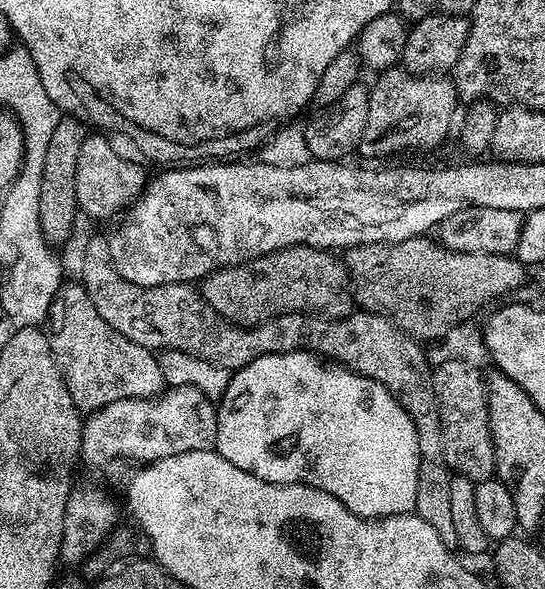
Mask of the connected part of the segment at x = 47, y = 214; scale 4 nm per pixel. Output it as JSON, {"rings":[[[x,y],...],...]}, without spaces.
{"rings":[[[64,115],[58,125],[54,125],[54,134],[46,148],[46,161],[42,165],[40,225],[41,233],[49,245],[66,242],[72,235],[72,226],[76,223],[78,208],[74,177],[78,173],[78,153],[82,153],[85,134],[86,127],[81,120],[72,115]]]}

